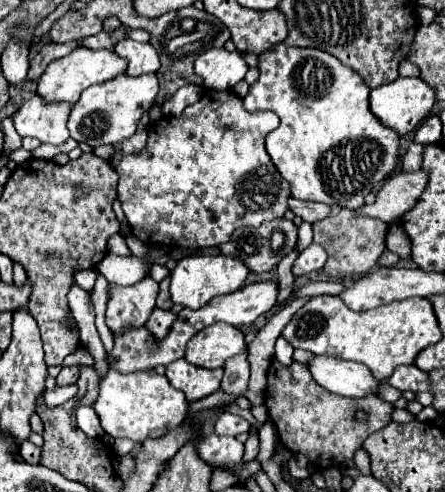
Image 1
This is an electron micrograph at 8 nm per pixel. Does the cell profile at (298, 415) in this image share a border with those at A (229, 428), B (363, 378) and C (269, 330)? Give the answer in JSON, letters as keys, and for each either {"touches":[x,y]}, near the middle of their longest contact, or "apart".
{"A":"apart","B":{"touches":[332,391]},"C":{"touches":[266,380]}}

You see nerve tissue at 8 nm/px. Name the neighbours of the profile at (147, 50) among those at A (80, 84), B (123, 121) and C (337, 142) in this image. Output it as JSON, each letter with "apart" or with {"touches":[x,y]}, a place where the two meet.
{"A":{"touches":[121,57]},"B":{"touches":[139,74]},"C":"apart"}

